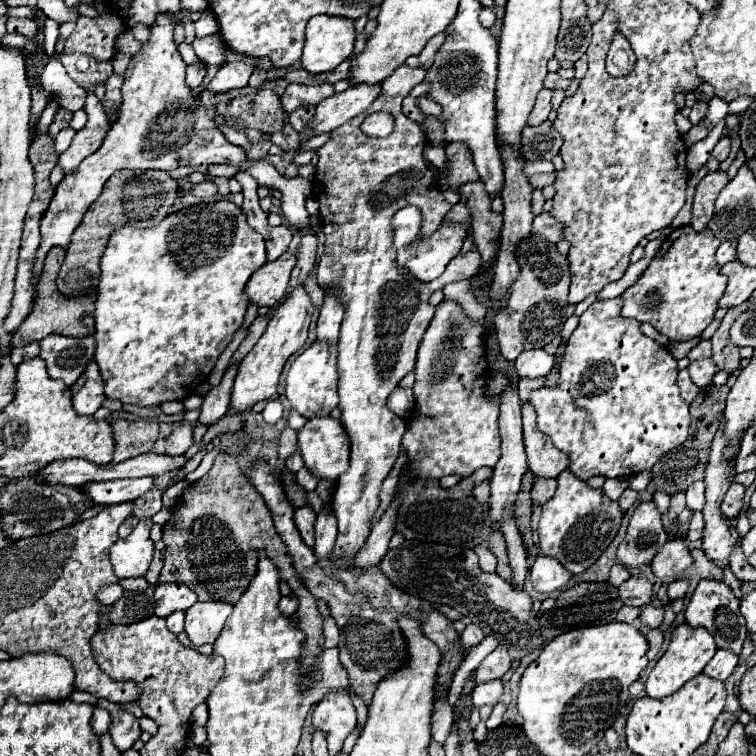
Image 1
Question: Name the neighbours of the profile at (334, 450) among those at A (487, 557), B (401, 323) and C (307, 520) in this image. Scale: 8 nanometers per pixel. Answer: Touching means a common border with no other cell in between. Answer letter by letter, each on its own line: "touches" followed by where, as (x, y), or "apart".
A: apart
B: touches (349, 448)
C: apart

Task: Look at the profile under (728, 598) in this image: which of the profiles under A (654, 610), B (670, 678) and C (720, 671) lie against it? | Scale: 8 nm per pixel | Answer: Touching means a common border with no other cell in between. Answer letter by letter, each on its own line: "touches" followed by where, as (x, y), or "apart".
A: apart
B: touches (707, 630)
C: touches (729, 650)

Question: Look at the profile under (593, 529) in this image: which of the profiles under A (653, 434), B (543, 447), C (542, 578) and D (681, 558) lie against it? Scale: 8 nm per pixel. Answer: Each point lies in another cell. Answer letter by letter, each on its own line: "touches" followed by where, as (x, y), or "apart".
A: touches (576, 475)
B: touches (561, 471)
C: touches (558, 561)
D: apart

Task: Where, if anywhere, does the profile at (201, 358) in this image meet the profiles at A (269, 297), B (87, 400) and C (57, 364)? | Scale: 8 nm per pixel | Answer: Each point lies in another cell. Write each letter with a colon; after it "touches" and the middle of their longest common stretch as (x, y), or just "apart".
A: touches (250, 278)
B: touches (100, 377)
C: touches (95, 346)

